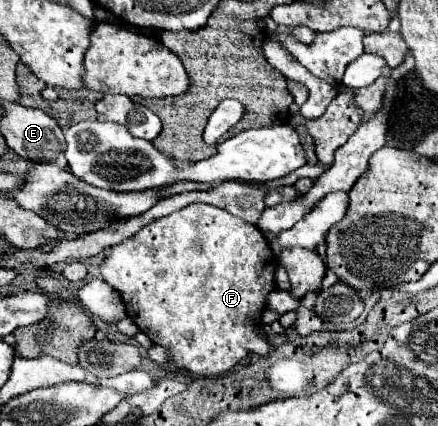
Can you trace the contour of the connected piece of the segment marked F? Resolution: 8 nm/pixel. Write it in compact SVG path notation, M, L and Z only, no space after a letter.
M190 204L154 220L136 236L108 250L100 270L104 280L120 292L128 318L152 344L168 350L168 364L200 376L218 376L236 366L248 352L268 354L266 338L258 334L268 294L274 290L278 260L264 234L250 222L210 204Z

